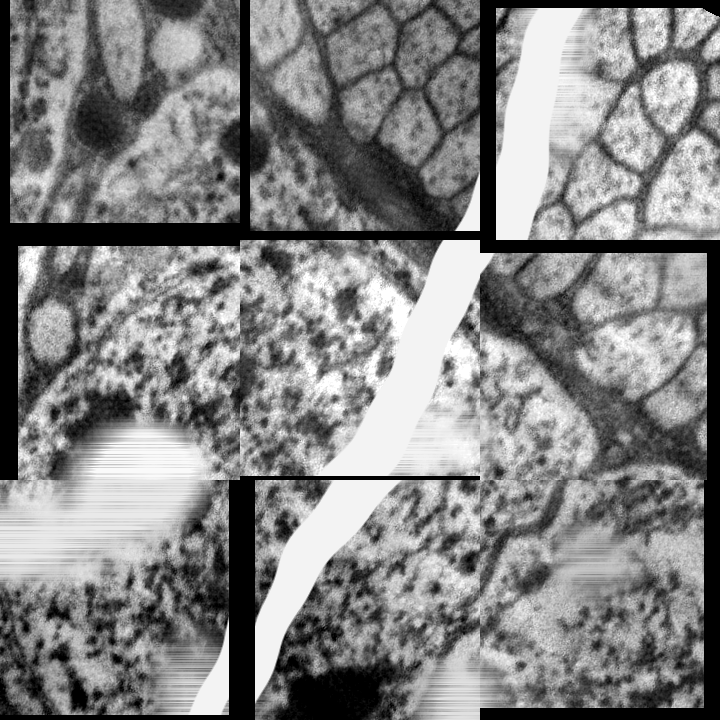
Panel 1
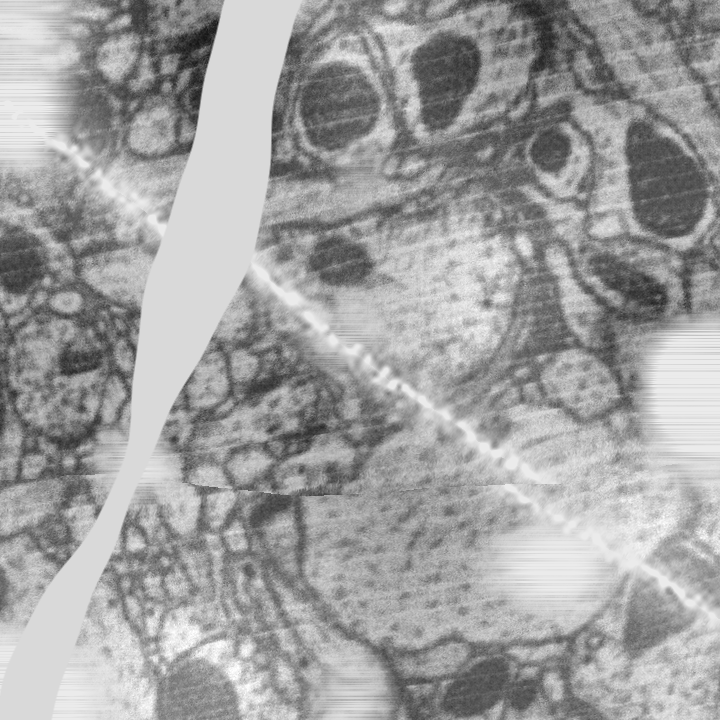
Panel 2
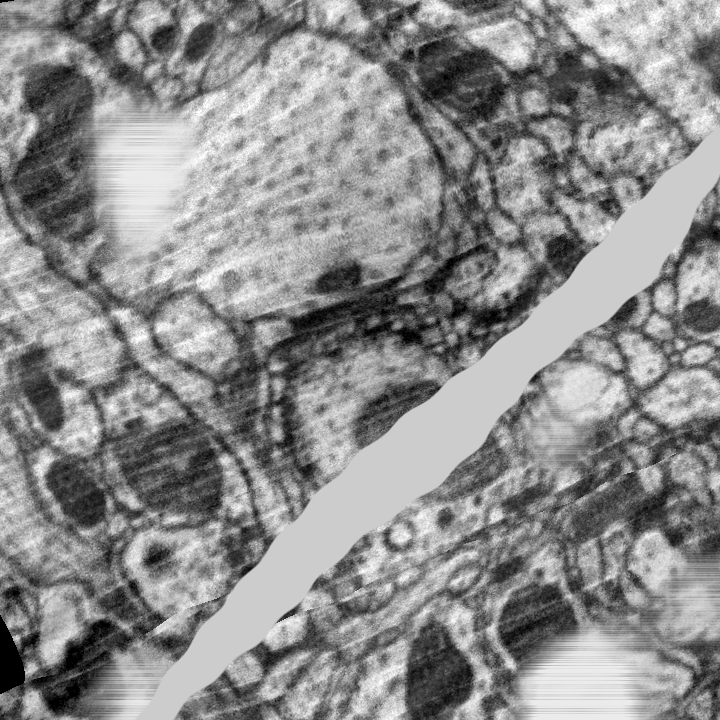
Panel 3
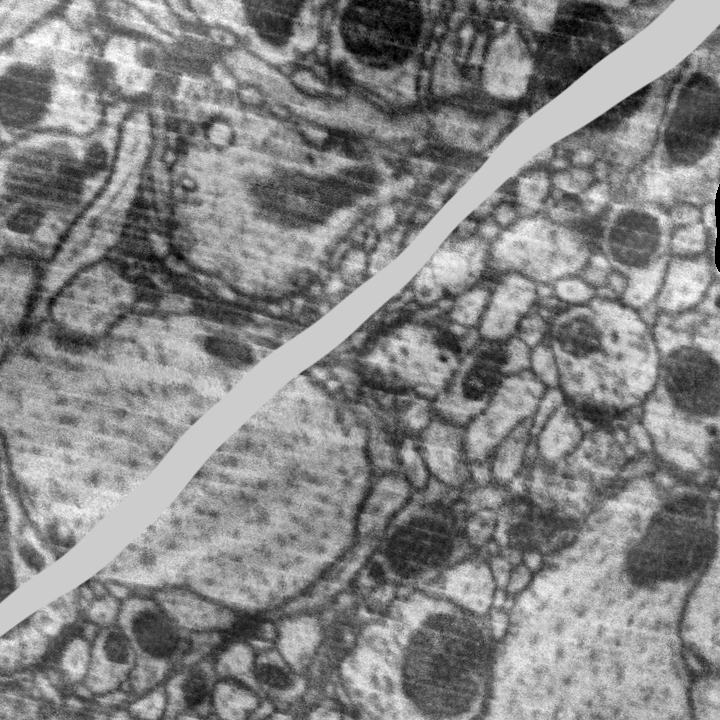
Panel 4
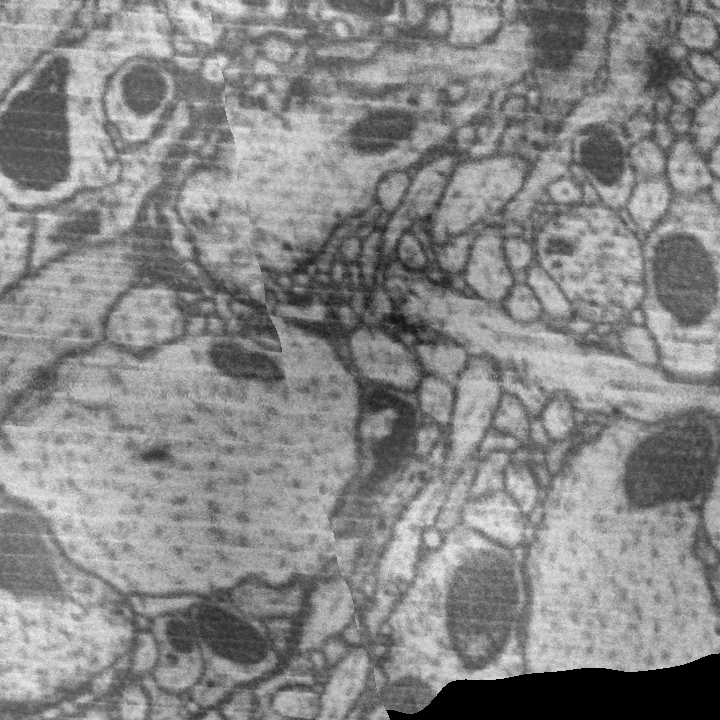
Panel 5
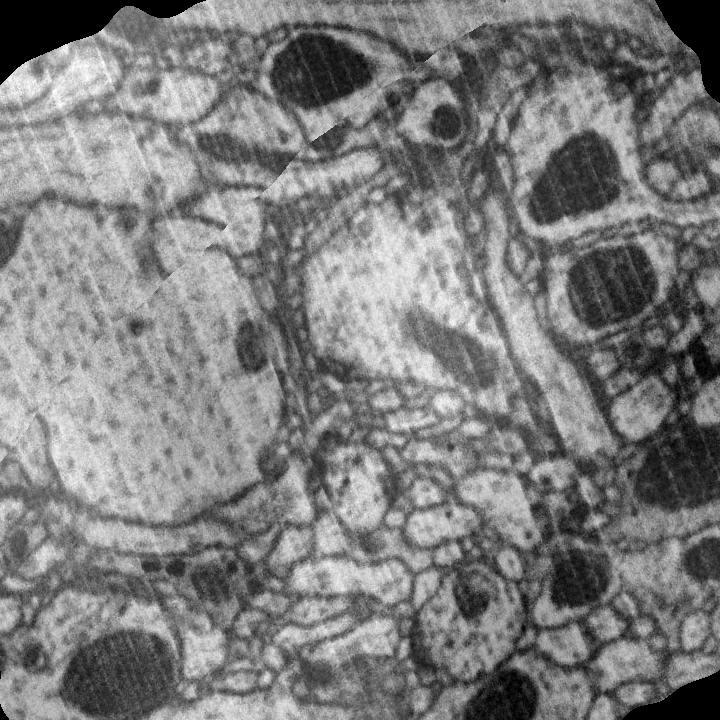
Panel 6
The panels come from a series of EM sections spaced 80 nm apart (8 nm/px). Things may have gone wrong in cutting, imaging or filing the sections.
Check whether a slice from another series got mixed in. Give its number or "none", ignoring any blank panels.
1

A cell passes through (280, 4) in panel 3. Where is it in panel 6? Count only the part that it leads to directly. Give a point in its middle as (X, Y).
(2, 511)

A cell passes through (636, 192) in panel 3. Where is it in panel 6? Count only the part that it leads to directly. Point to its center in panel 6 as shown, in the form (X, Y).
(377, 636)

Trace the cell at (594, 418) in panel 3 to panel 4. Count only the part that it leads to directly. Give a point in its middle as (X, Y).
(446, 268)

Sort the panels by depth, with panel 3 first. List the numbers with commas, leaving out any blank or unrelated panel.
3, 4, 6, 2, 5

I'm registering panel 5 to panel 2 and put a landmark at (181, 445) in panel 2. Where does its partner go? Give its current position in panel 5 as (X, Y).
(511, 324)

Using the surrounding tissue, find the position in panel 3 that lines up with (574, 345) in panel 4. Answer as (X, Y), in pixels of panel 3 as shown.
(694, 305)

